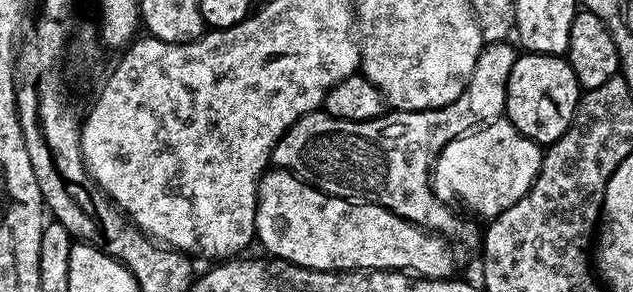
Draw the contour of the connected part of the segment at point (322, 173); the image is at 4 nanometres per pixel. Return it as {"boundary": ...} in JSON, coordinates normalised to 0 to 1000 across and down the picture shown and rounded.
{"boundary":[[[806,137],[777,140],[765,151],[763,171],[754,188],[754,229],[747,229],[747,257],[741,257],[741,284],[735,298],[735,312],[728,312],[728,325],[722,329],[716,349],[695,373],[651,373],[648,380],[611,380],[605,397],[589,408],[588,414],[534,414],[531,401],[518,401],[515,384],[499,380],[485,387],[476,408],[469,408],[469,421],[463,421],[463,435],[457,435],[457,449],[450,449],[450,462],[444,462],[444,476],[434,493],[434,514],[428,521],[427,562],[438,579],[450,579],[455,592],[464,592],[468,606],[483,620],[487,634],[494,634],[510,661],[518,661],[523,675],[547,675],[559,682],[567,695],[585,695],[600,702],[615,719],[621,736],[627,736],[640,757],[649,757],[670,788],[698,805],[701,815],[719,825],[744,825],[752,822],[754,784],[744,771],[736,771],[730,757],[727,733],[717,712],[708,702],[698,702],[687,675],[687,658],[681,647],[681,572],[686,565],[690,531],[698,517],[711,483],[731,466],[733,455],[742,455],[752,435],[761,435],[771,414],[784,414],[787,401],[796,397],[801,366],[801,301],[804,298],[804,243],[810,243],[810,216],[817,192],[817,168],[812,151],[807,158]]]}

